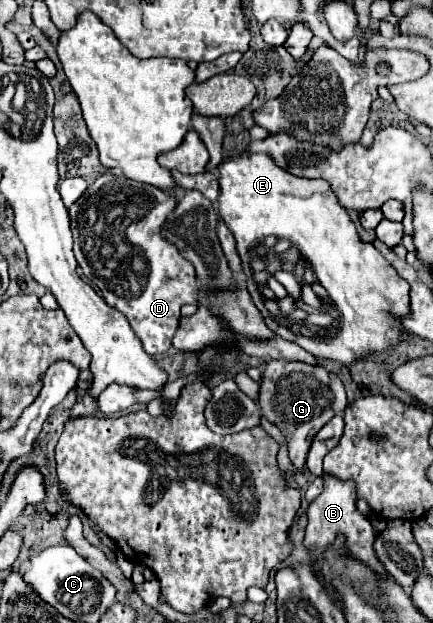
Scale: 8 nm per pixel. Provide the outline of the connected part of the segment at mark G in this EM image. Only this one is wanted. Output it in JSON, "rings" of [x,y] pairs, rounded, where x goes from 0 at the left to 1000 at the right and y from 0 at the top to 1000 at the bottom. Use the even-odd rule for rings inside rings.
{"rings":[[[619,578],[614,587],[605,591],[605,610],[600,610],[600,626],[596,626],[596,648],[614,674],[633,677],[651,697],[665,706],[665,732],[684,758],[702,758],[707,751],[707,732],[721,716],[721,706],[730,693],[776,665],[799,655],[799,629],[776,600],[762,600],[744,587],[711,587],[697,581],[661,581],[661,578]]]}

